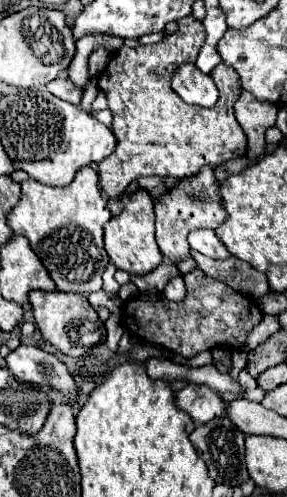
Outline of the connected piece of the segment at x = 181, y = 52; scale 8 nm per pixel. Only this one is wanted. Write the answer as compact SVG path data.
M186 16L184 20L178 20L178 24L180 24L180 30L176 34L170 34L156 44L140 44L134 48L122 46L118 52L112 54L106 70L98 78L98 86L106 94L108 108L112 110L112 116L114 116L112 132L118 140L116 150L108 158L104 158L98 166L100 184L108 198L122 196L126 186L140 176L160 176L160 178L170 176L170 178L180 180L180 178L196 174L204 164L218 166L222 162L240 158L246 152L246 134L234 118L234 102L238 100L242 86L240 86L240 78L232 66L220 64L210 74L220 90L220 98L212 108L184 104L184 100L180 100L176 96L176 92L170 88L172 72L180 64L196 60L204 40L206 40L206 30L204 30L202 22L198 22L194 16Z

